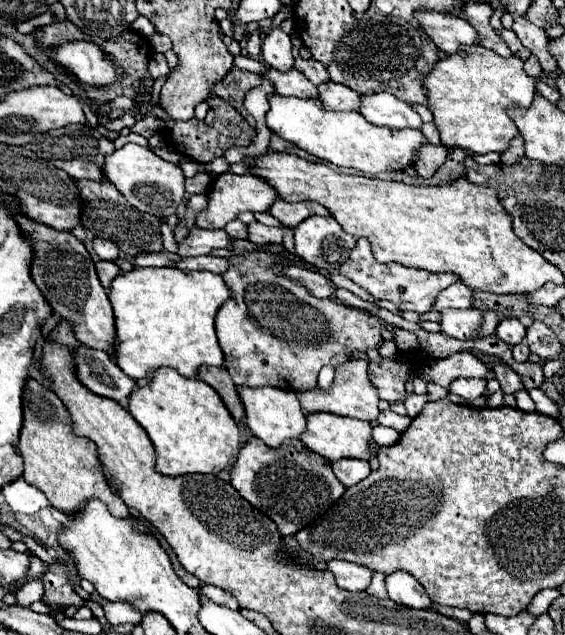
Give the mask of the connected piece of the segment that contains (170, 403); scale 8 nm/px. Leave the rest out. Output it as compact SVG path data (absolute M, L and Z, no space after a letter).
M171 368L155 370L151 382L129 396L127 410L151 438L159 474L219 474L239 454L239 430L219 394L209 384L185 378Z

